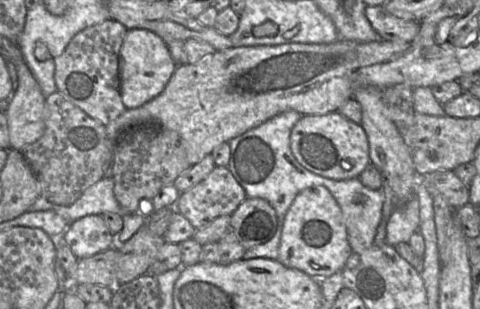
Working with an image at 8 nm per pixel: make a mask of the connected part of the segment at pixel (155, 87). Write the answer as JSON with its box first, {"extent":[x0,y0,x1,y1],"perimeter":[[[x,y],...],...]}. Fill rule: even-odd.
{"extent":[119,29,177,109],"perimeter":[[[146,29],[127,31],[119,54],[120,93],[127,109],[138,108],[160,95],[177,68],[166,42]]]}

